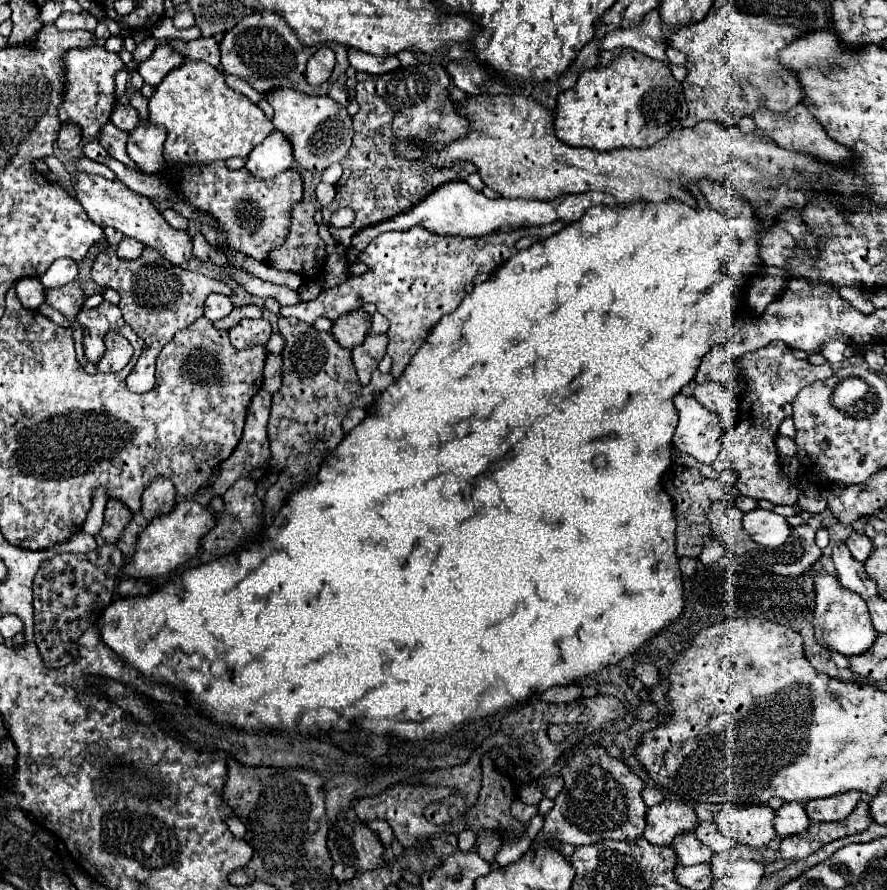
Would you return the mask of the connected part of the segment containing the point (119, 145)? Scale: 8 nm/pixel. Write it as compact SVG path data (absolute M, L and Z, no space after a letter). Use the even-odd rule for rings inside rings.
M107 122L107 124L101 128L101 132L99 132L99 144L109 152L109 156L113 156L115 160L123 162L123 164L129 166L129 168L139 170L137 164L129 158L127 148L125 148L125 142L127 142L127 134L121 132L117 126L113 126L111 122Z

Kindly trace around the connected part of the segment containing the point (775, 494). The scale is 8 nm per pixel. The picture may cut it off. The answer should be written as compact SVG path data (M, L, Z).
M773 340L765 348L745 354L739 360L739 372L749 382L747 392L739 398L741 418L737 426L721 438L721 450L717 460L713 462L713 468L717 472L723 472L727 468L737 470L737 488L743 496L755 500L763 498L773 504L793 504L797 500L797 488L791 480L785 480L781 474L775 436L779 432L781 420L791 416L791 406L799 390L817 380L827 380L829 376L833 376L833 370L829 364L813 366L807 360L797 360L789 346Z

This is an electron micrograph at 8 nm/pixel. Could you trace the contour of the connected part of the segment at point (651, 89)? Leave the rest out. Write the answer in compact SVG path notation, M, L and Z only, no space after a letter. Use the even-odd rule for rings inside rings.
M631 48L621 50L609 66L599 66L585 70L571 90L565 90L557 98L555 108L555 132L557 138L569 146L585 146L593 150L613 150L613 148L647 148L657 140L665 138L671 130L681 128L681 120L687 116L687 104L683 98L683 88L673 78L669 64L653 60Z

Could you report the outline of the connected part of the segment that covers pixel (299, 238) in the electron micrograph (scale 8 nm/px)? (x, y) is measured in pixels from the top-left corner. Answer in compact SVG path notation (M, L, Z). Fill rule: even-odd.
M299 202L293 210L291 210L291 230L289 230L289 236L285 240L285 244L277 250L271 252L271 256L267 258L267 263L271 267L277 268L281 271L292 271L297 274L303 272L309 272L309 268L317 268L321 270L321 260L319 258L325 258L325 242L321 240L321 236L317 234L317 224L313 220L313 214L315 214L315 206L311 202Z

